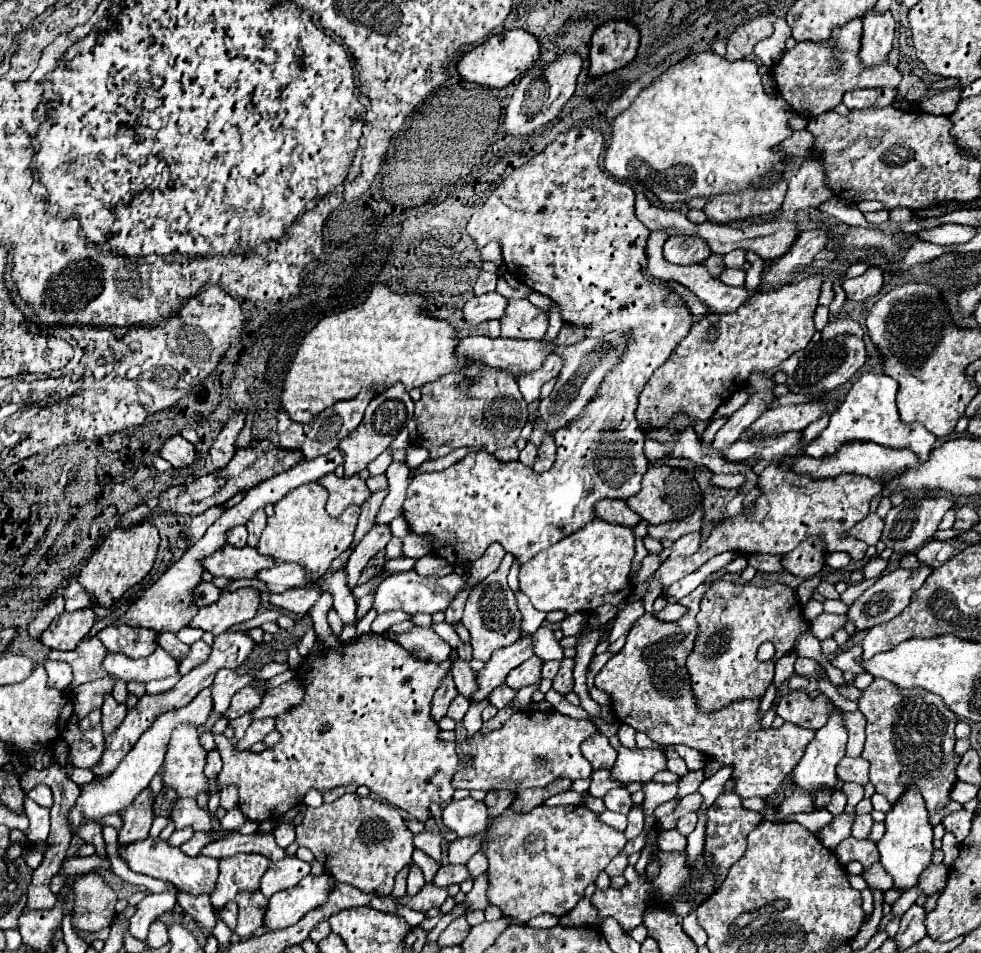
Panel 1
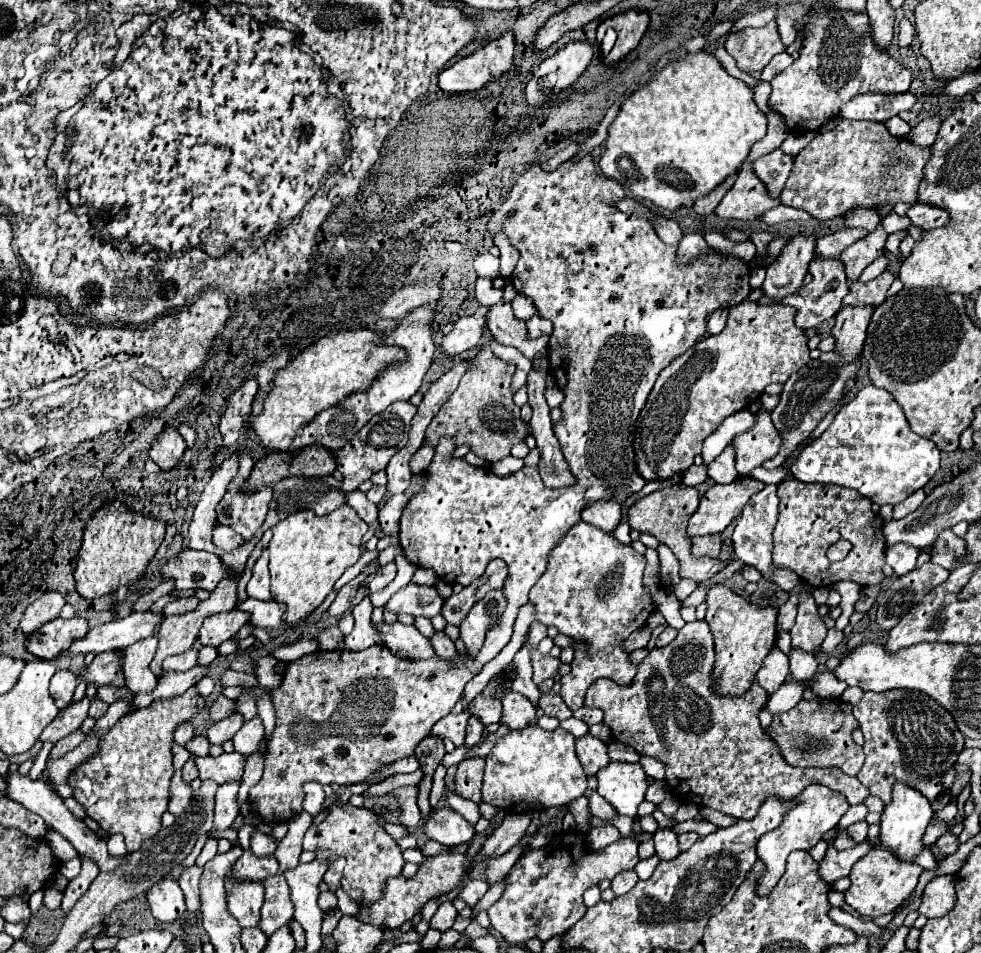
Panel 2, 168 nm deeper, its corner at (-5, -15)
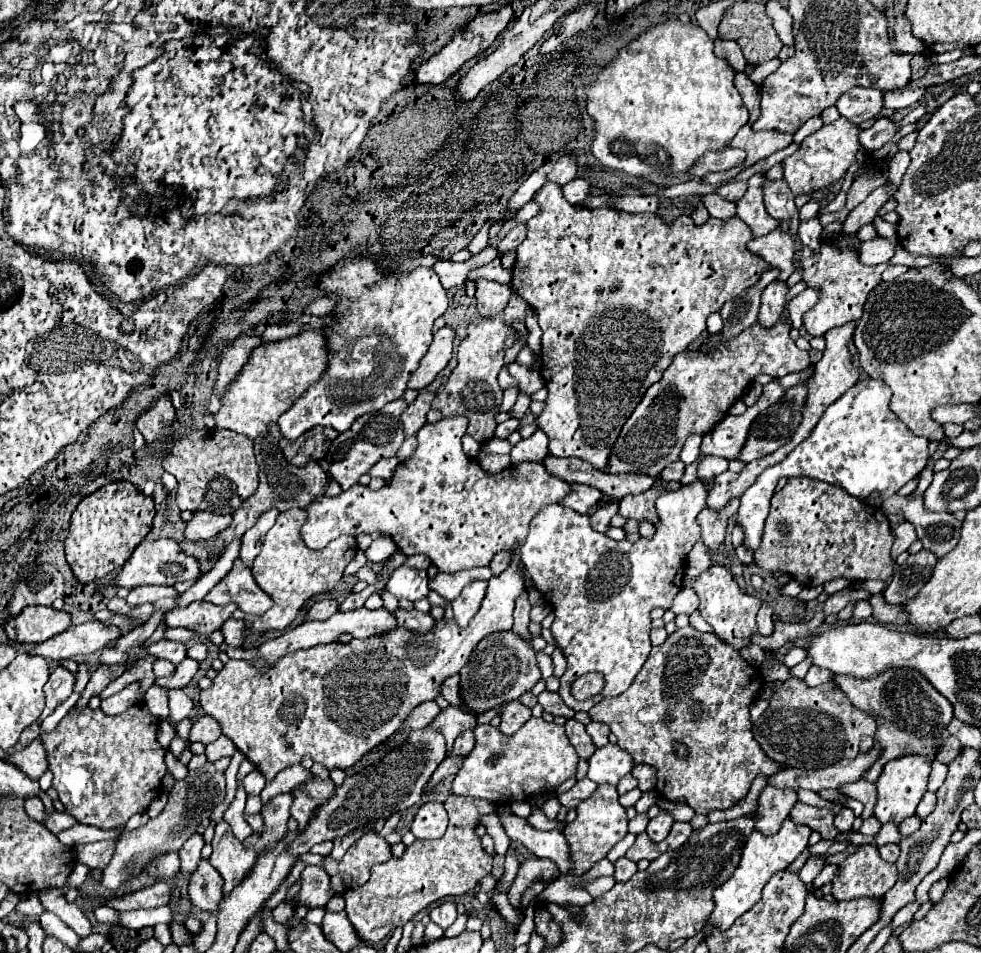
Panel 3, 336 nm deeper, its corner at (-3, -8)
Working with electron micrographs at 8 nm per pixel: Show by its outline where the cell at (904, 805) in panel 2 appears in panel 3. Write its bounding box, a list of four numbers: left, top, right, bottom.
[874,755,930,825]

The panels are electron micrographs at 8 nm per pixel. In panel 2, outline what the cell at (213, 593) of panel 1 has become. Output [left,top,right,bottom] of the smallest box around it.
[162,596,198,616]

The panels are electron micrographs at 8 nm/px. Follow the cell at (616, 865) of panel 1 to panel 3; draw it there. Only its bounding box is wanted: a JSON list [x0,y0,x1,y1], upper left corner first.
[614,857,636,883]

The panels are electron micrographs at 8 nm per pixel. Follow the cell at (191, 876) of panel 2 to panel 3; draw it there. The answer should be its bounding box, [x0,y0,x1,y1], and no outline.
[180,833,204,873]

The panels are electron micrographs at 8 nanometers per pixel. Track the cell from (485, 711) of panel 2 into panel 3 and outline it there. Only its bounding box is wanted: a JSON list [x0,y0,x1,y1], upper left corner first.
[442,675,464,709]

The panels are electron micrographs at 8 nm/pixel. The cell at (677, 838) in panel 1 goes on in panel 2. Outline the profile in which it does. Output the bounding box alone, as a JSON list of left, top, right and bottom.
[654,828,680,860]

